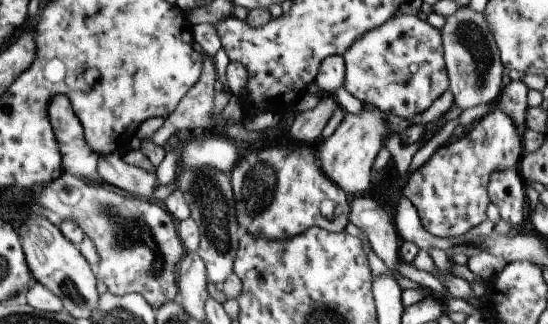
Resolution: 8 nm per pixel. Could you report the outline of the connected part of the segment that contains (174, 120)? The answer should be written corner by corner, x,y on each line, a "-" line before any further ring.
201,55
201,73
197,78
197,82
185,92
184,98
179,100
177,107
163,120
161,127
153,134
151,143
156,146
163,147
163,144
167,142
169,136
175,134
175,132
181,132
181,130
193,131
194,128
210,129
211,127
218,126
219,123
225,123
228,120
233,122
241,122
244,117
241,114
240,99
232,95
228,97
227,104
223,107
223,110
219,114
213,114
213,102
214,102
214,90
213,84
216,77
216,70
212,60
205,58

